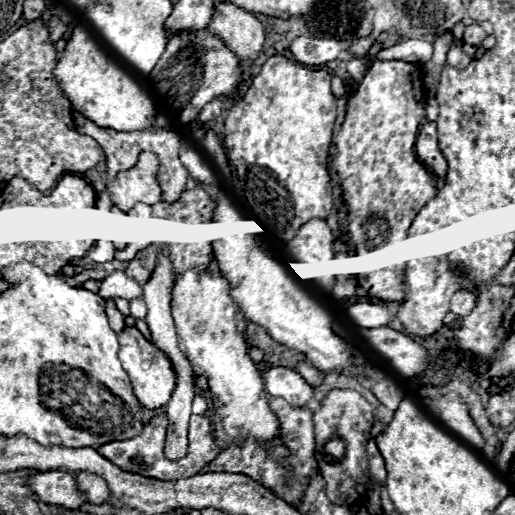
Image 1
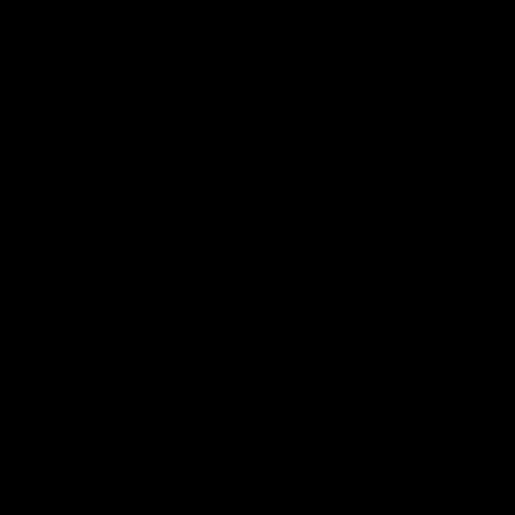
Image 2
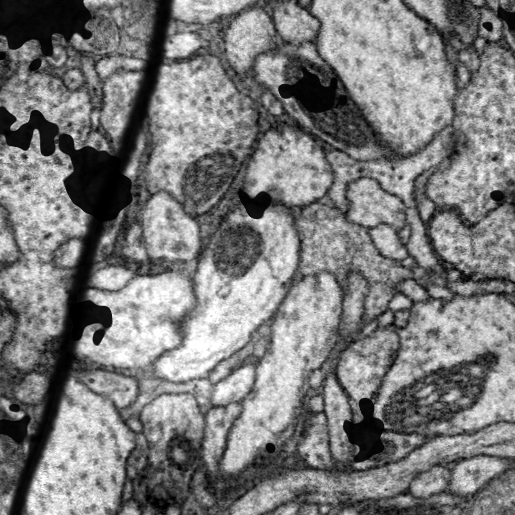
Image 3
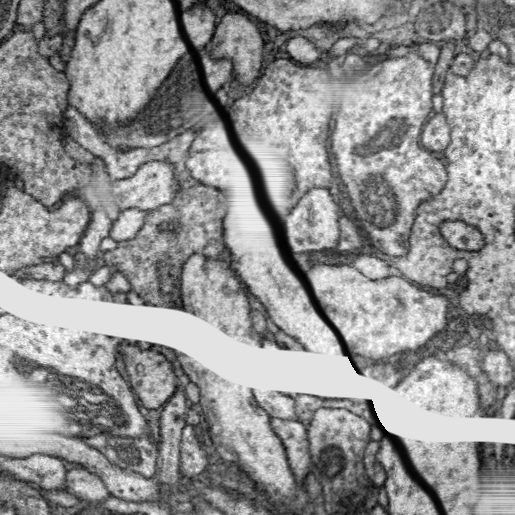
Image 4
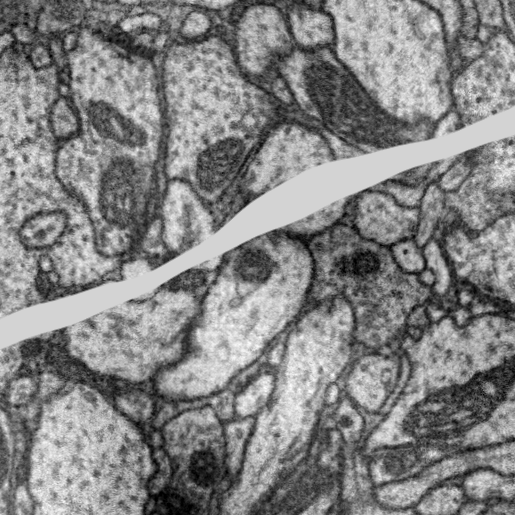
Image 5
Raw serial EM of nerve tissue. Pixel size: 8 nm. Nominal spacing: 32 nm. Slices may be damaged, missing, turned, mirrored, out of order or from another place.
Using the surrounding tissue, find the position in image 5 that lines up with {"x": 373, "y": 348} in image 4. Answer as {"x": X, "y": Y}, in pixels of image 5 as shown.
{"x": 140, "y": 372}

